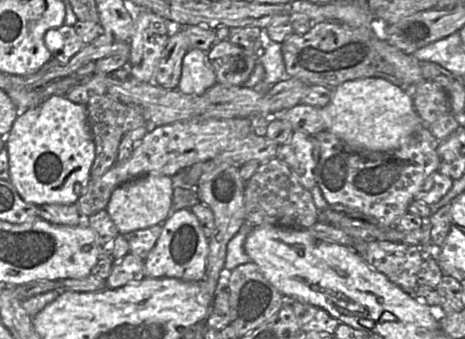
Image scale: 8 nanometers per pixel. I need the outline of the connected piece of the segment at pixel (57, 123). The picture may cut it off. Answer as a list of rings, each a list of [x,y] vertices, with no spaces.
[[[52,95],[41,103],[17,115],[8,132],[5,148],[8,153],[9,181],[27,203],[73,204],[90,180],[95,158],[95,144],[87,120],[86,105],[72,102],[65,95]]]

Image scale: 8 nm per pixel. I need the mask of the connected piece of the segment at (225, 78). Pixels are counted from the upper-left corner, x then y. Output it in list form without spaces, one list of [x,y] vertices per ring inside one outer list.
[[[228,39],[216,42],[209,50],[208,57],[217,83],[244,86],[259,62],[260,52],[247,52]]]

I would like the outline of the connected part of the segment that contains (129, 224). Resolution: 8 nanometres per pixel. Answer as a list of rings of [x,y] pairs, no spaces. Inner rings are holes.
[[[148,174],[137,177],[116,187],[106,206],[119,234],[162,225],[172,212],[172,179],[169,176]]]

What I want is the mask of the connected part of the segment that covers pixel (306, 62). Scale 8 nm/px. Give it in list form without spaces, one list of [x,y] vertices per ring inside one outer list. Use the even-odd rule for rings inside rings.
[[[337,21],[313,23],[309,32],[303,35],[292,33],[281,46],[287,75],[307,85],[334,89],[350,80],[382,78],[414,97],[415,86],[404,83],[396,75],[394,68],[373,47],[370,41],[370,28],[355,29]]]

